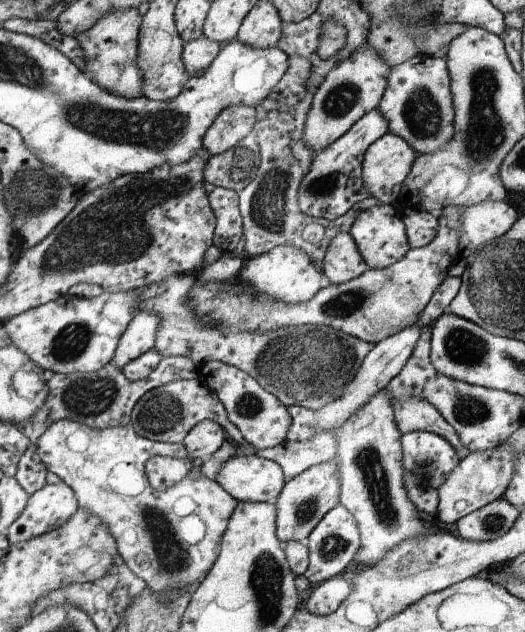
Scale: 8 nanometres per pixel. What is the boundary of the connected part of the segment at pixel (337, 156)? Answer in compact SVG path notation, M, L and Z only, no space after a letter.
M375 109L357 121L343 138L315 155L311 172L300 188L300 210L309 216L323 218L330 225L335 219L345 215L355 203L371 197L363 182L364 161L369 147L388 132L390 130L387 119L379 109Z

